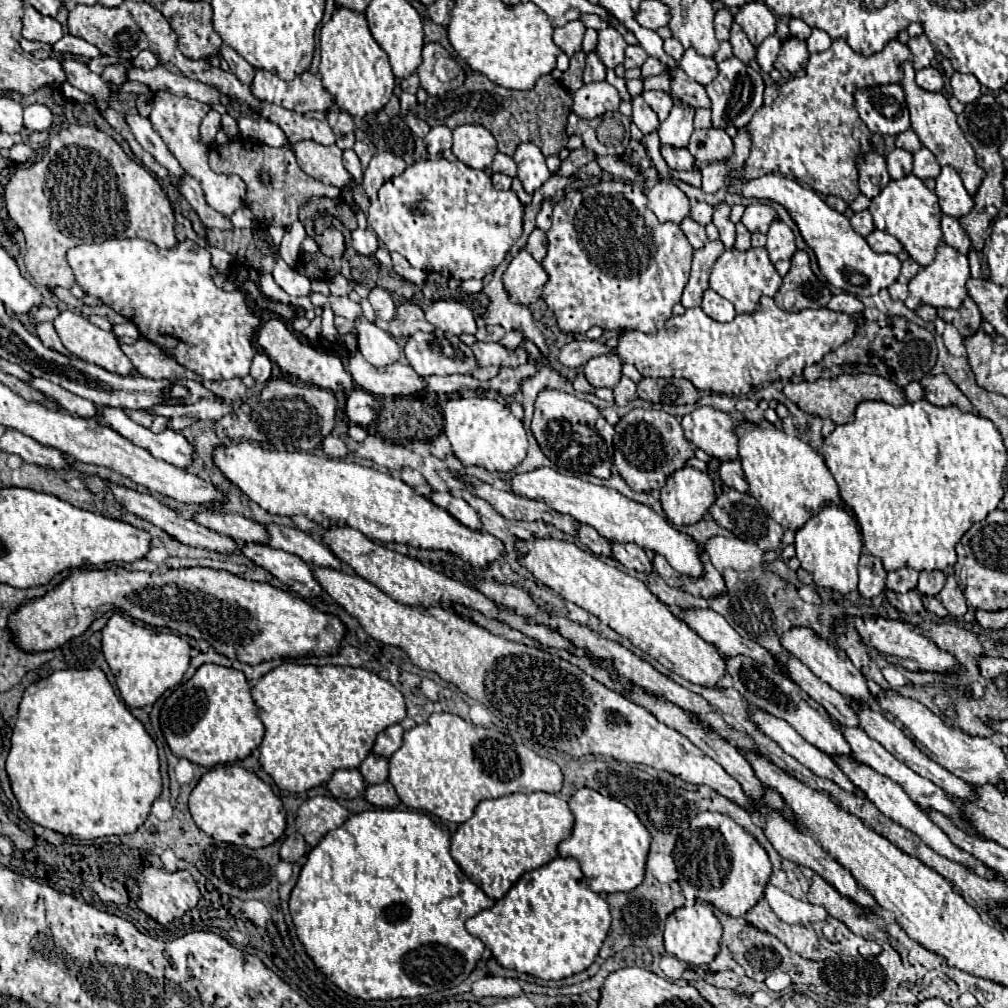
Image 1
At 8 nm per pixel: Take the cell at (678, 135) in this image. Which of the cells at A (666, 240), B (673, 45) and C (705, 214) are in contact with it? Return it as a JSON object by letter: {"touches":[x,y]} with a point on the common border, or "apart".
{"A":"apart","B":"apart","C":"apart"}

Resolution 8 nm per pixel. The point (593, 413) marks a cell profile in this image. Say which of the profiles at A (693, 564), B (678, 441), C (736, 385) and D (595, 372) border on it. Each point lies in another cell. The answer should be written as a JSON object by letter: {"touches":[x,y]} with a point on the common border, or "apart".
{"A":{"touches":[569,472]},"B":{"touches":[613,449]},"C":"apart","D":"apart"}

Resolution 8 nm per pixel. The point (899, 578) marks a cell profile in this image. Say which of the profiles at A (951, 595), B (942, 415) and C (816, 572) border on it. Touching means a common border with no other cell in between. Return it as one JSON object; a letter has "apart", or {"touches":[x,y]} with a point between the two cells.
{"A":"apart","B":{"touches":[902,567]},"C":"apart"}

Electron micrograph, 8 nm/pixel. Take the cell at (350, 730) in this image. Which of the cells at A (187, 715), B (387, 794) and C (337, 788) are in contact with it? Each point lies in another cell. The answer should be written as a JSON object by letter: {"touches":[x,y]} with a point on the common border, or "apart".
{"A":{"touches":[258,716]},"B":"apart","C":{"touches":[340,769]}}

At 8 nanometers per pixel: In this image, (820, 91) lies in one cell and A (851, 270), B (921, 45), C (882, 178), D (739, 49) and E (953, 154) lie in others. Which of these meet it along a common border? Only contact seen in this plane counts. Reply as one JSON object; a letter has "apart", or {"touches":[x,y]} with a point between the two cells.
{"A":{"touches":[784,176]},"B":{"touches":[910,51]},"C":{"touches":[858,168]},"D":"apart","E":{"touches":[903,70]}}

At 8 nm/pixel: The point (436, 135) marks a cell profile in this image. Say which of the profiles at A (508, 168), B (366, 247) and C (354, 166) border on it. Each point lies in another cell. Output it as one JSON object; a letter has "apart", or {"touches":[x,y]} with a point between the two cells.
{"A":"apart","B":"apart","C":"apart"}

